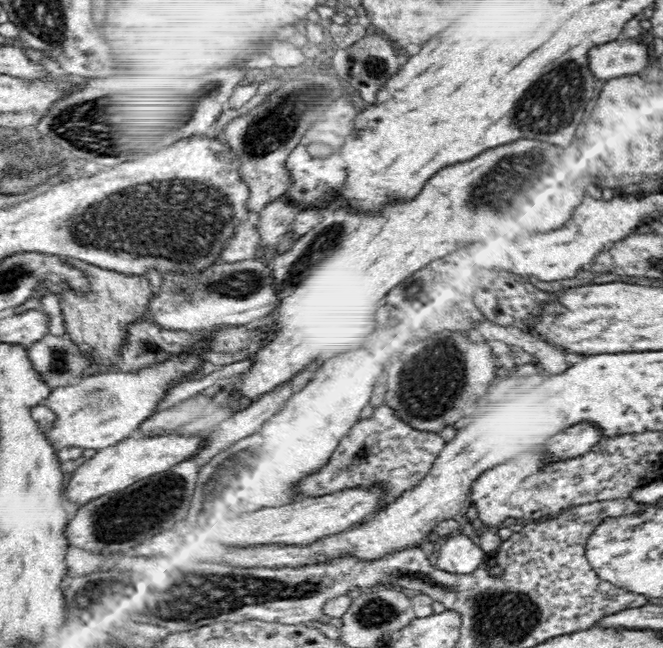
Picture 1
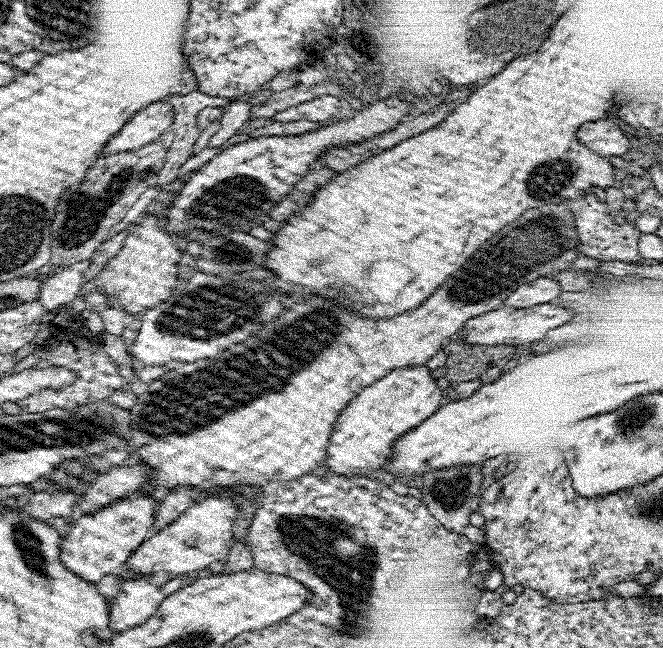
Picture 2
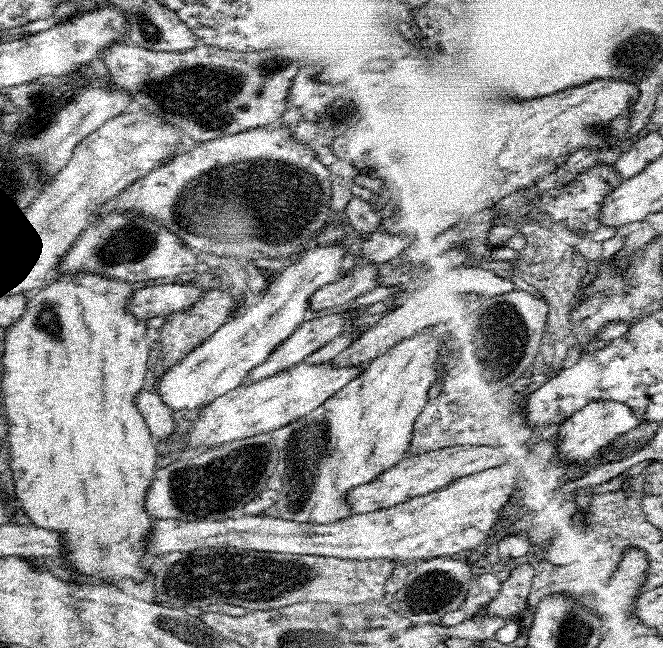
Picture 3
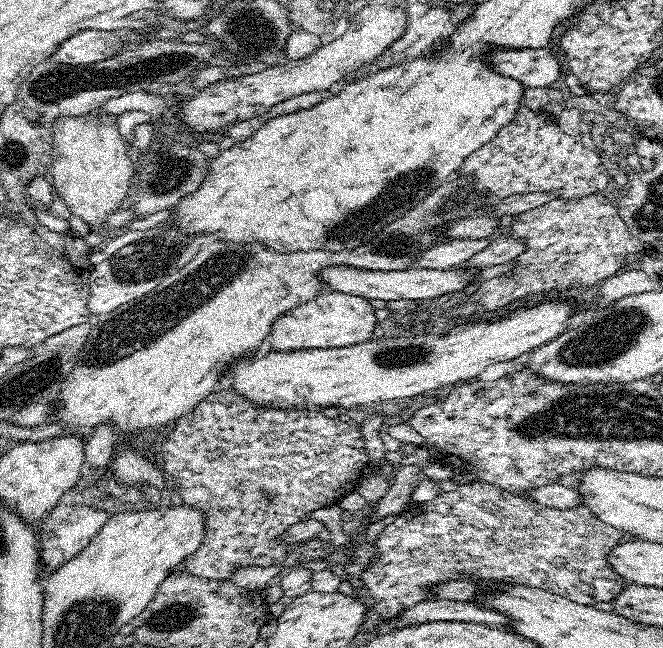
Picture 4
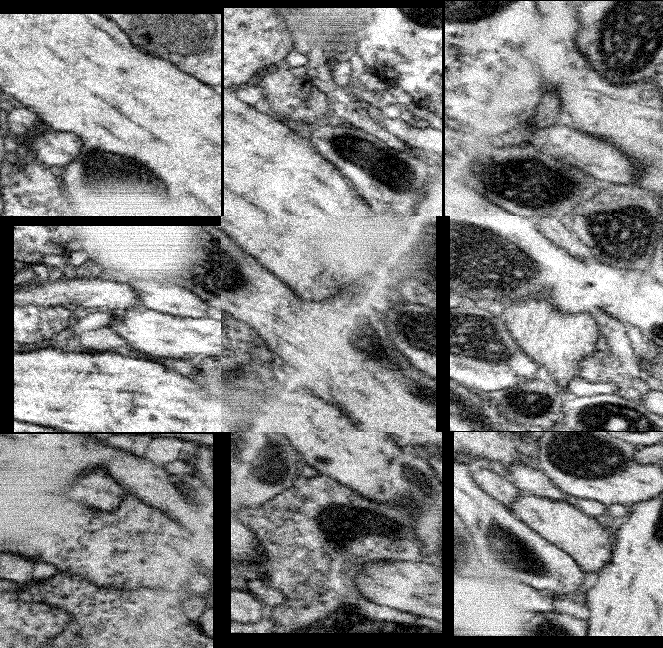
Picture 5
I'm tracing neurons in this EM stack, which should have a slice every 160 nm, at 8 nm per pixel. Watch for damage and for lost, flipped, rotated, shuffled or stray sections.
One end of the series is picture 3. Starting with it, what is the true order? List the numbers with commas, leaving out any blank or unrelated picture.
3, 1, 5, 2, 4

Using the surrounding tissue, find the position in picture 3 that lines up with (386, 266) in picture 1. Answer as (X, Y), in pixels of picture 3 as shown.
(441, 221)

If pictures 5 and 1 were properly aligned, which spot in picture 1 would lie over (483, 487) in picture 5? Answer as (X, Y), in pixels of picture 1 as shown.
(183, 449)

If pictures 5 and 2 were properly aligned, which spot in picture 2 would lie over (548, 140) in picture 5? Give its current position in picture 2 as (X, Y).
(157, 109)

